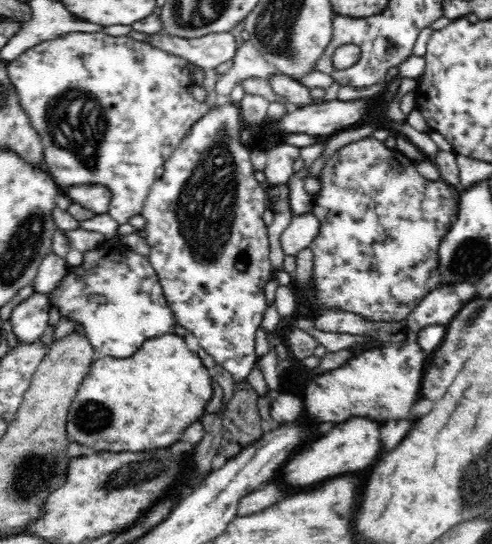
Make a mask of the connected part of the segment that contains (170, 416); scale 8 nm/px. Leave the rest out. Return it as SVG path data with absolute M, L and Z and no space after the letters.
M174 333L152 336L130 357L96 356L68 409L67 433L86 451L138 453L162 449L181 441L184 430L191 423L202 420L210 399L212 376L202 358L188 348L184 337Z

